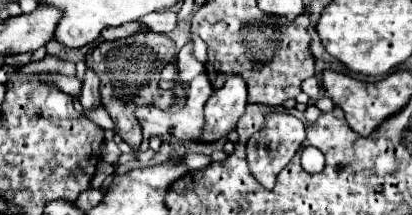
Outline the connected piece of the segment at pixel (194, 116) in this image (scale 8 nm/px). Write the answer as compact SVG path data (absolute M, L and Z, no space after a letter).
M199 75L191 81L191 87L189 87L189 93L187 93L187 99L181 101L181 105L177 105L173 111L161 111L161 109L153 109L153 107L141 107L137 109L137 119L143 127L143 141L138 147L132 148L136 153L146 152L148 148L149 137L153 135L165 135L165 133L171 133L179 139L189 139L189 141L199 141L201 135L203 135L203 107L209 99L209 95L213 93L213 87L209 83L209 79L205 75Z

